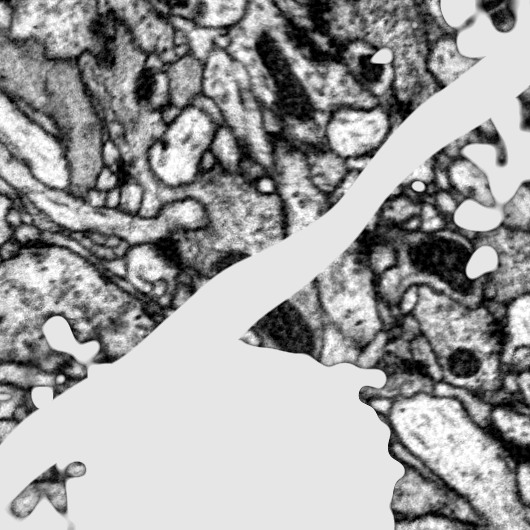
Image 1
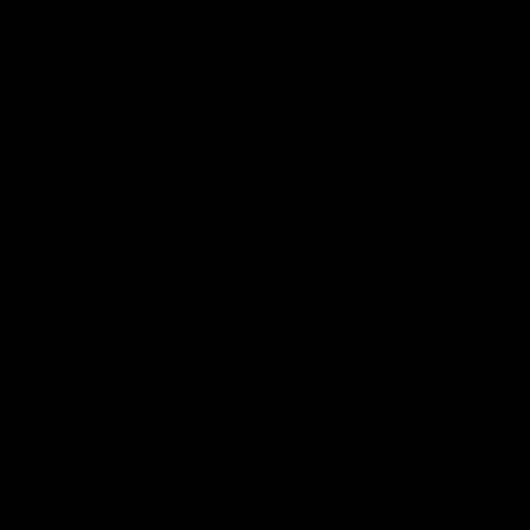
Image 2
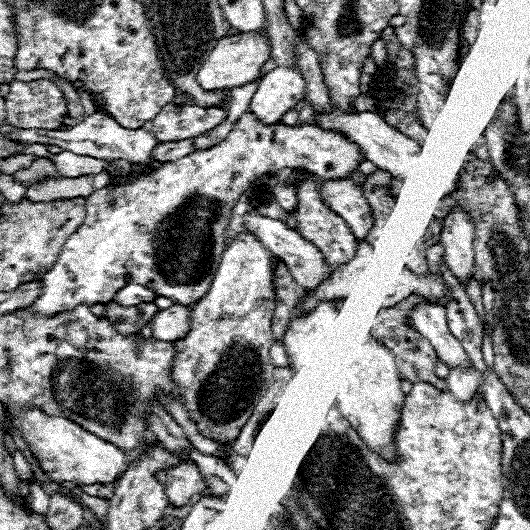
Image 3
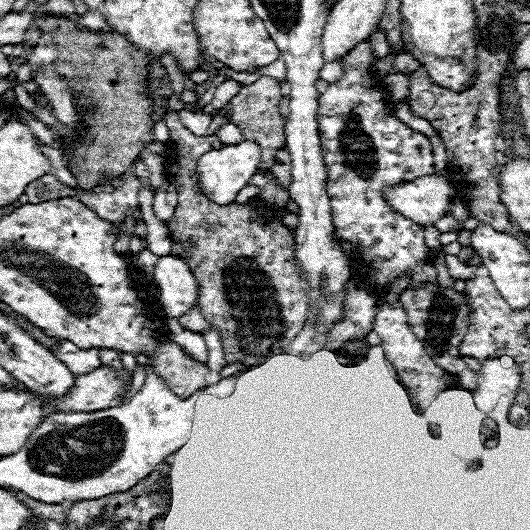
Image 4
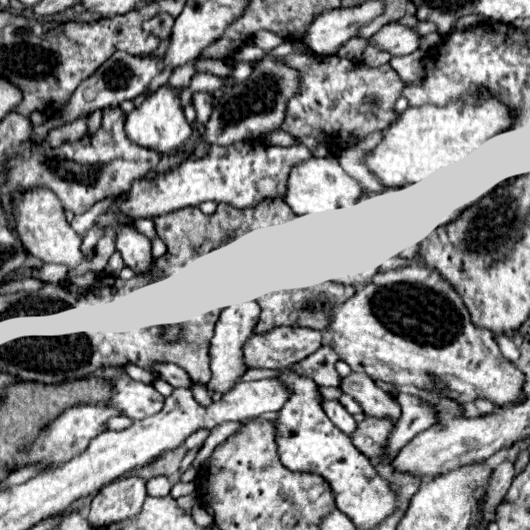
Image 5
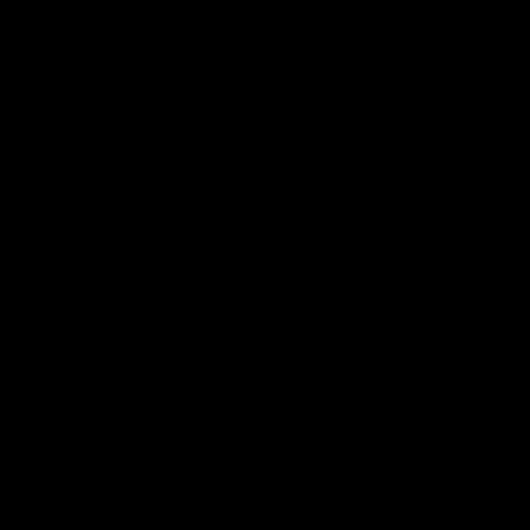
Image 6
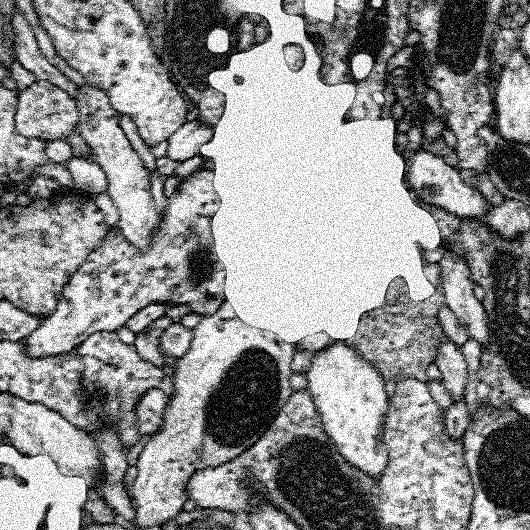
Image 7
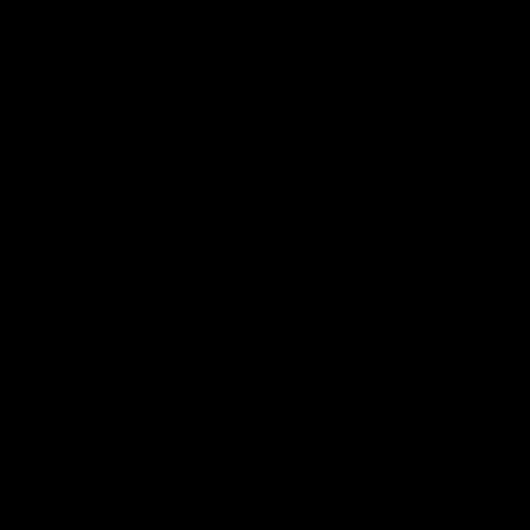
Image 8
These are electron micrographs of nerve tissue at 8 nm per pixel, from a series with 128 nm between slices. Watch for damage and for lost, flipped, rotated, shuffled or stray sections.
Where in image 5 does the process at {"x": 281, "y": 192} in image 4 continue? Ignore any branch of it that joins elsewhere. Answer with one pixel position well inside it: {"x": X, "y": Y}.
{"x": 146, "y": 225}

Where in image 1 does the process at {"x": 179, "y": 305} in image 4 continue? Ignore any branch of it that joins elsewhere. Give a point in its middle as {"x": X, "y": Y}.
{"x": 150, "y": 269}

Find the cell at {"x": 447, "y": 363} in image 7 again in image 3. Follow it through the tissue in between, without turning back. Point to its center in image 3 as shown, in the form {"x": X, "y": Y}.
{"x": 431, "y": 320}

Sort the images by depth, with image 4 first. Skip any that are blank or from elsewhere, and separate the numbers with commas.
4, 1, 5, 7, 3

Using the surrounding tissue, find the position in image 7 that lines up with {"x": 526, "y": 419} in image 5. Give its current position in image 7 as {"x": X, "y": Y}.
{"x": 126, "y": 513}

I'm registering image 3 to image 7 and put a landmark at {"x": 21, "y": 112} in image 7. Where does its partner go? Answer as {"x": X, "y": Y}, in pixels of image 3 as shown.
{"x": 11, "y": 107}

